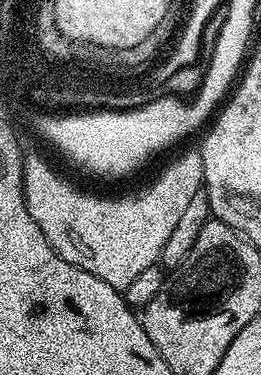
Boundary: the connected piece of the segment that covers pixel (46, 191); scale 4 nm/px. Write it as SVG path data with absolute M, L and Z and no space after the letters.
M192 149L180 155L145 191L137 195L120 195L117 199L107 199L104 195L87 195L79 191L72 183L67 183L44 159L24 160L24 200L30 209L30 217L42 229L42 237L50 241L50 245L70 265L78 265L78 269L86 269L86 273L94 273L106 285L123 289L142 273L142 269L150 269L159 260L170 232L175 228L186 205L193 199L204 185L204 162L199 150Z

